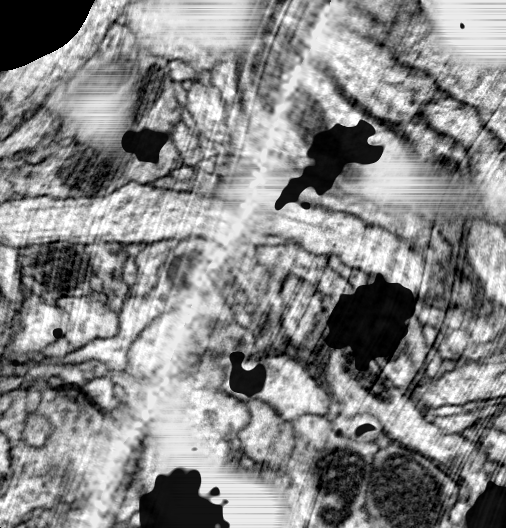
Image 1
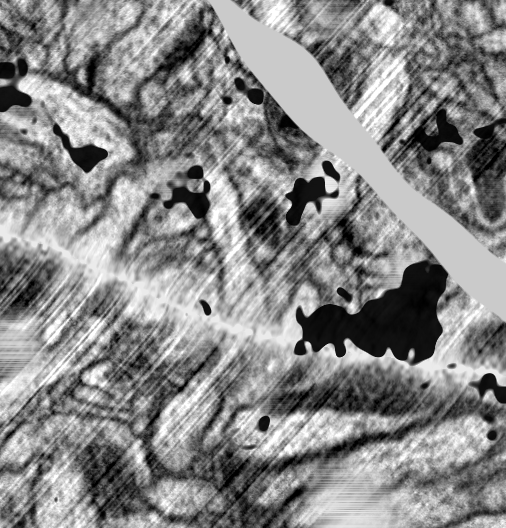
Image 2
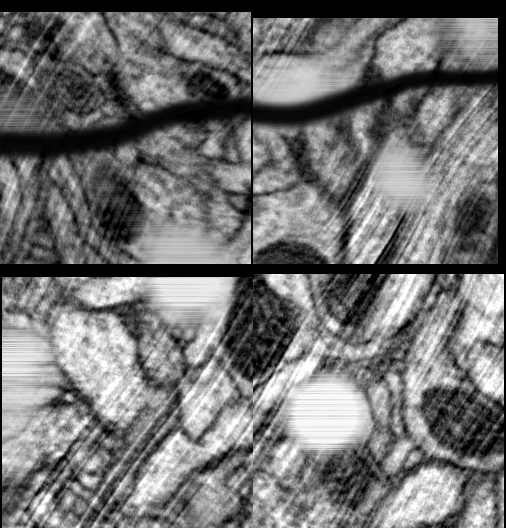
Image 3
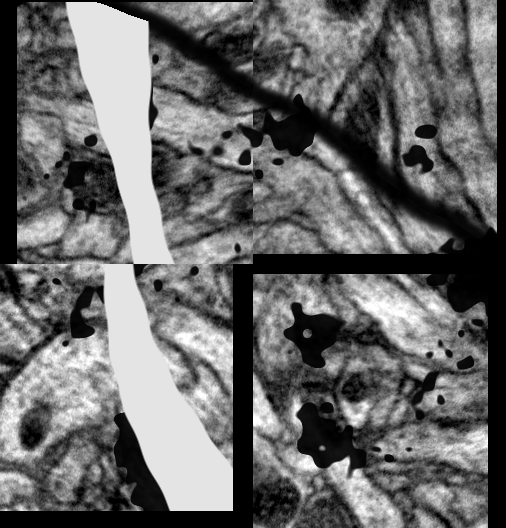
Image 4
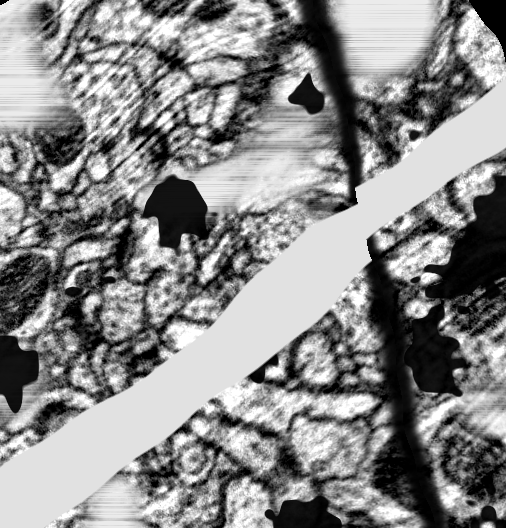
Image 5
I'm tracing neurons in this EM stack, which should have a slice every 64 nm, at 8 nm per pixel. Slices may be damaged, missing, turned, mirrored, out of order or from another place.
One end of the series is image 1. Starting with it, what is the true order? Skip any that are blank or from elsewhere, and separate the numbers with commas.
1, 4, 2, 3, 5

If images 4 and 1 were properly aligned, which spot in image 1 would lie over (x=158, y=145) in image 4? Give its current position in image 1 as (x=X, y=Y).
(x=60, y=242)

